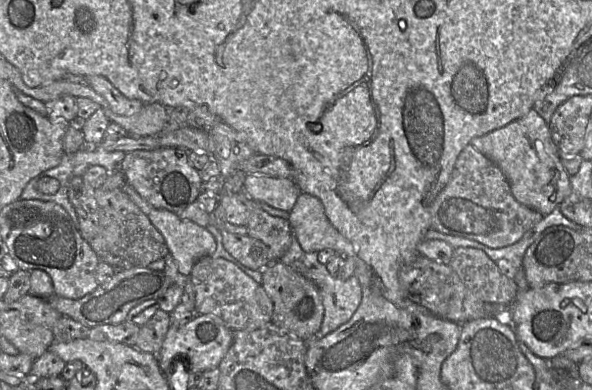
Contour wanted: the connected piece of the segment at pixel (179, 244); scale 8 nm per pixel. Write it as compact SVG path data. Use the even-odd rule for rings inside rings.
M127 182L122 186L121 190L143 211L152 224L162 234L169 252L172 254L177 264L178 272L182 276L190 277L194 264L205 256L211 256L216 250L215 238L205 227L199 226L190 220L182 219L178 214L167 209L153 207Z

